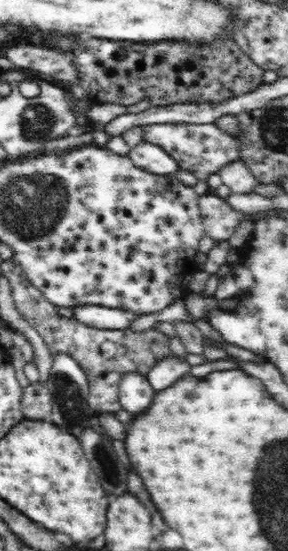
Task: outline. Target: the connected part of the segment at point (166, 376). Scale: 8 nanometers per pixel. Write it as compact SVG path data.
M171 353L155 363L146 377L155 391L161 391L171 387L183 374L189 375L190 369L190 364L184 358Z

